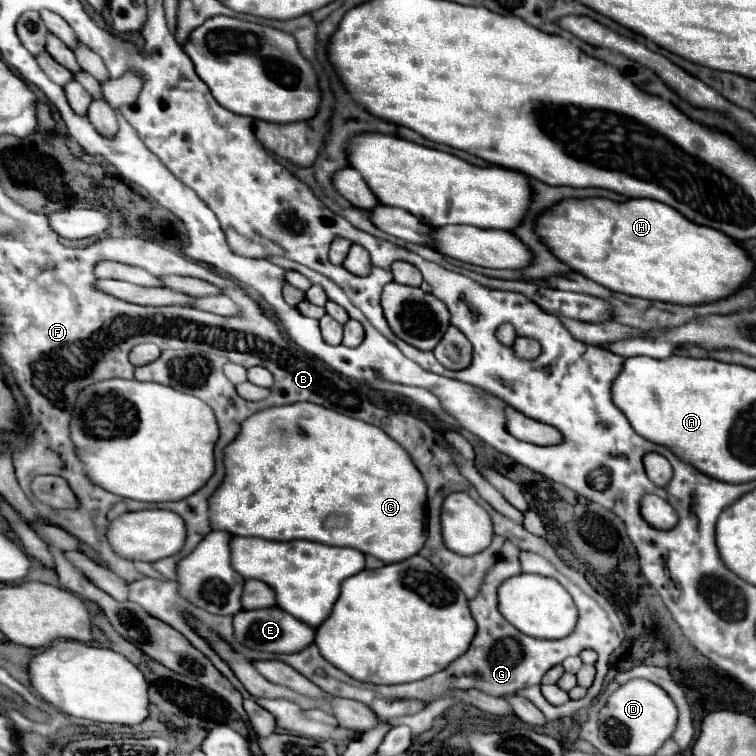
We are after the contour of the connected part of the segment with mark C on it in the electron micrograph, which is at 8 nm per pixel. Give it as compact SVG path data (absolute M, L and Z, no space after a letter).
M293 403L263 409L243 423L233 445L225 449L225 479L211 497L209 519L213 529L233 535L271 541L307 539L353 547L385 563L397 563L417 555L421 545L425 545L425 493L425 479L409 453L383 429L315 403Z

